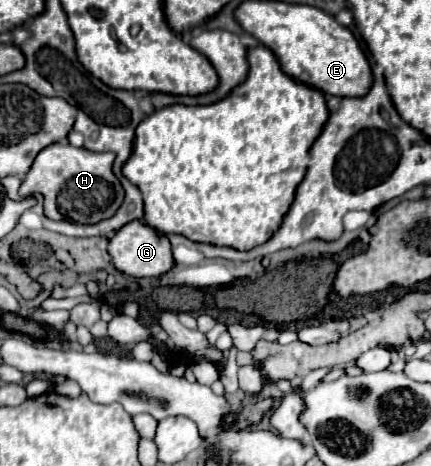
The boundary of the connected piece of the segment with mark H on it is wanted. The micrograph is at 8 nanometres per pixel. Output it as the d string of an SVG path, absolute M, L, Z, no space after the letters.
M62 142L50 144L36 156L28 176L24 178L24 182L20 186L20 196L26 198L36 192L44 194L44 214L50 220L66 220L66 222L74 222L74 224L98 224L106 218L112 218L124 200L124 188L122 188L120 180L116 178L116 174L112 172L114 158L116 158L114 152L98 154L98 152L90 152L86 148L74 148L70 144L62 144Z

